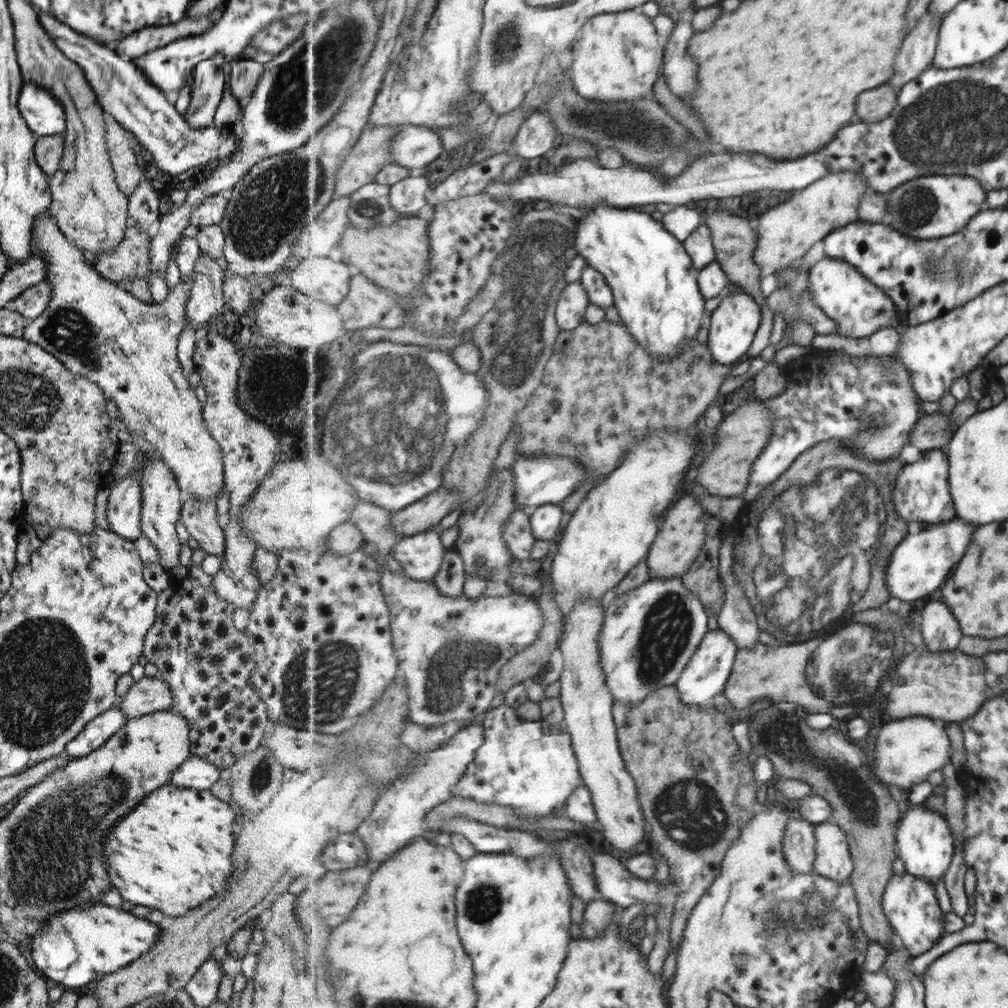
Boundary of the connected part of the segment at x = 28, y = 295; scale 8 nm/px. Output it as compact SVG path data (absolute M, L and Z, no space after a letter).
M41 281L20 292L7 303L7 308L32 320L44 311L52 295L51 289L52 286L47 281Z

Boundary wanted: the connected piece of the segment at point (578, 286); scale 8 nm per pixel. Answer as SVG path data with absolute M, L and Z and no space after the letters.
M580 280L569 283L556 308L556 318L562 330L573 330L581 325L590 303L590 295Z

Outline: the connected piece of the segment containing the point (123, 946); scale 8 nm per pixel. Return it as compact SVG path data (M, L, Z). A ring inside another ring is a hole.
M103 903L89 907L74 907L57 915L31 937L29 948L33 964L47 977L65 987L79 987L97 981L106 974L115 973L136 958L147 953L160 927L147 920L132 916L122 909L111 908Z

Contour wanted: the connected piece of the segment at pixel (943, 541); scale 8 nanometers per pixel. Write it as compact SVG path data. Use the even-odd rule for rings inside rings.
M955 518L946 523L925 526L918 534L908 534L890 558L886 583L892 592L891 596L902 602L913 602L939 590L970 549L975 528L975 525Z

